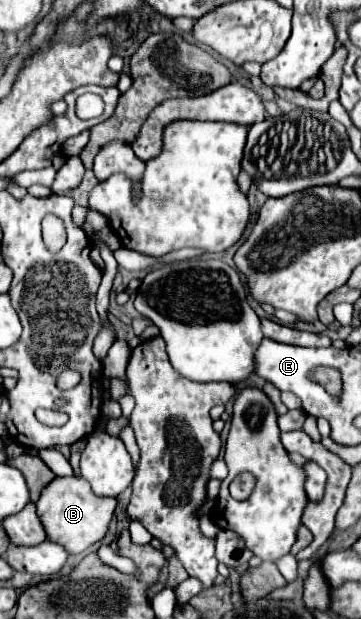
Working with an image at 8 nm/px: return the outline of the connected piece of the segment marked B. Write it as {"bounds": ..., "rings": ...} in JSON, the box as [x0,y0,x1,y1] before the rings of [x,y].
{"bounds":[38,476,116,554],"rings":[[[78,476],[68,478],[54,478],[48,488],[40,494],[38,502],[38,516],[48,532],[48,538],[60,546],[64,546],[70,554],[80,554],[88,550],[92,544],[98,544],[108,534],[110,522],[114,518],[116,500],[114,498],[98,498],[90,490],[90,484]]]}

